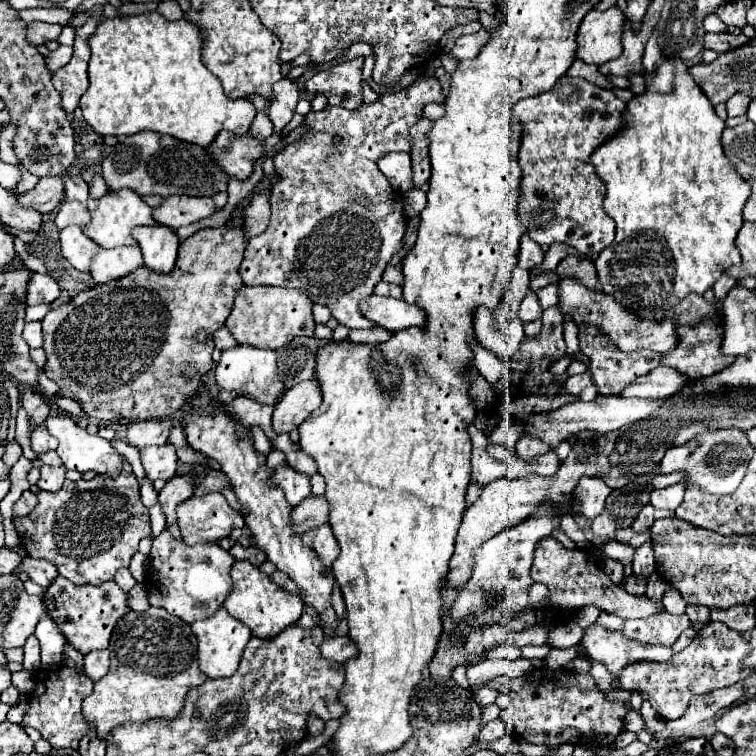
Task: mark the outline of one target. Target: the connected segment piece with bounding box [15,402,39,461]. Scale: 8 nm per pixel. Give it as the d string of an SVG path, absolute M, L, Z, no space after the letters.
M19 402L19 416L17 416L17 442L21 444L23 456L33 461L39 459L39 456L31 449L29 436L29 416L27 412L21 408L21 402Z

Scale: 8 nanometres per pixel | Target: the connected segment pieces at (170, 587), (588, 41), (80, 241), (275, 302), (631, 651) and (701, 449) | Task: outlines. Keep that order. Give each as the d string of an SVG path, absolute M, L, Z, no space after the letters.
M163 530L153 538L151 562L153 574L149 576L149 584L145 578L149 604L155 608L165 608L169 614L185 620L187 624L213 616L231 592L229 572L235 560L219 544L201 542L195 546L187 546L185 542L175 540L169 530Z
M609 8L605 12L591 10L579 30L577 30L577 58L585 64L601 66L613 58L621 56L621 26L625 24L625 14L621 10Z
M67 226L59 232L61 254L65 260L79 272L91 274L91 260L99 254L101 246L89 238L85 238L81 226Z
M243 286L235 294L235 306L225 322L229 332L239 344L261 348L281 348L297 336L313 336L315 320L311 314L313 302L299 290L269 288L269 286Z
M593 624L585 630L583 644L587 658L599 664L605 664L613 678L619 678L621 670L635 662L667 662L671 658L671 648L667 646L649 646L637 640L629 640L621 632L609 632L599 624Z
M715 430L707 434L697 434L689 442L681 446L673 446L665 452L659 468L669 474L673 470L685 470L691 482L697 482L703 490L711 494L733 494L741 484L749 458L753 454L753 446L749 444L745 432L741 430Z

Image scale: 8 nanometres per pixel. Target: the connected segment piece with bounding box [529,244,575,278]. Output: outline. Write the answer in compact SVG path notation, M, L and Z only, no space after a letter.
M553 244L553 246L545 252L543 264L537 266L537 268L531 268L529 276L535 278L535 276L539 276L539 274L543 274L543 272L547 272L547 270L555 270L557 264L559 264L565 256L571 256L571 254L575 254L575 250L573 250L571 246L567 248L567 246L561 246L561 244Z

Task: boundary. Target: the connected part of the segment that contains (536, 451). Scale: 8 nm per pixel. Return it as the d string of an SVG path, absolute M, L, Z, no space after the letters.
M521 438L517 442L517 456L525 462L541 456L541 454L547 454L549 452L549 446L541 446L541 442L533 442L533 438Z

